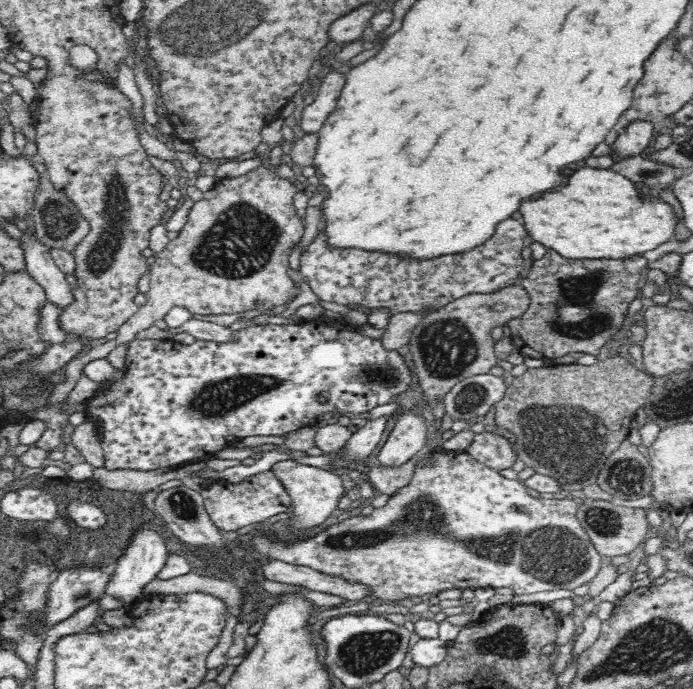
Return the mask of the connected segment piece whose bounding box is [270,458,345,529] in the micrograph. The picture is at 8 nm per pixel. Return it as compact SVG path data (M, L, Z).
M292 458L279 461L270 469L276 473L276 477L282 481L284 489L292 498L294 513L289 521L296 529L308 529L323 524L334 510L338 510L340 499L345 496L343 480L330 470L301 464Z

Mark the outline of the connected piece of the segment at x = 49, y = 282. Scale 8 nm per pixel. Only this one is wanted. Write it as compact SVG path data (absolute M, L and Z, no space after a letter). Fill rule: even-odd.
M30 231L23 232L20 240L25 256L25 270L44 288L46 300L60 309L66 308L73 301L72 286L54 262L51 248L38 241L35 233Z

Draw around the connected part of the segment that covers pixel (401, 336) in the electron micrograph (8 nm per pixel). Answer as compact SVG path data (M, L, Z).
M398 312L390 316L388 324L385 326L386 331L381 337L382 346L386 350L398 350L404 344L409 344L409 336L418 326L424 315L432 312Z

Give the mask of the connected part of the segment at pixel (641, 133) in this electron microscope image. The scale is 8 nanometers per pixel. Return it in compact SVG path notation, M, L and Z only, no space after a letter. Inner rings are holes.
M633 120L621 132L616 142L612 144L612 150L622 157L621 160L640 155L649 146L648 144L652 143L652 139L654 138L654 134L652 133L653 128L652 121Z

